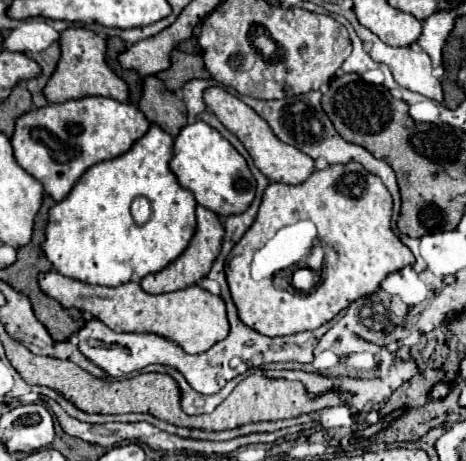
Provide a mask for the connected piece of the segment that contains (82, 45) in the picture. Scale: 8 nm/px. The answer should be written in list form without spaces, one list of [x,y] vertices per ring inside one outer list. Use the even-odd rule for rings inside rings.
[[[66,28],[60,32],[60,62],[44,86],[44,96],[50,102],[66,102],[84,96],[108,96],[118,102],[128,102],[128,86],[120,80],[104,60],[106,42],[86,28]]]

